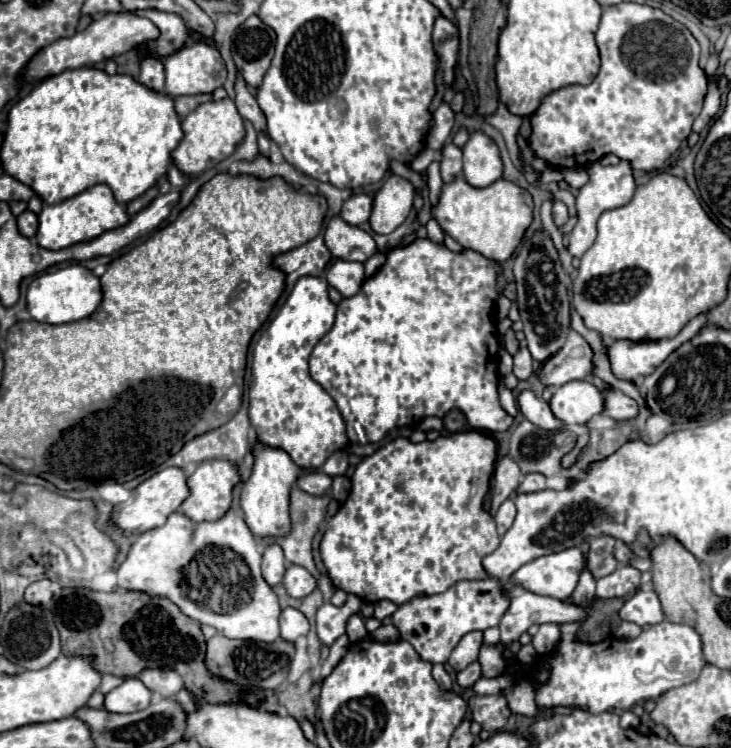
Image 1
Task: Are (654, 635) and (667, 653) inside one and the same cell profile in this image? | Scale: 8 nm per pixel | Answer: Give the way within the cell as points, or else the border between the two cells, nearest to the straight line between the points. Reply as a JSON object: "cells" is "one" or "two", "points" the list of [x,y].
{"cells":"one","points":[[655,644]]}

